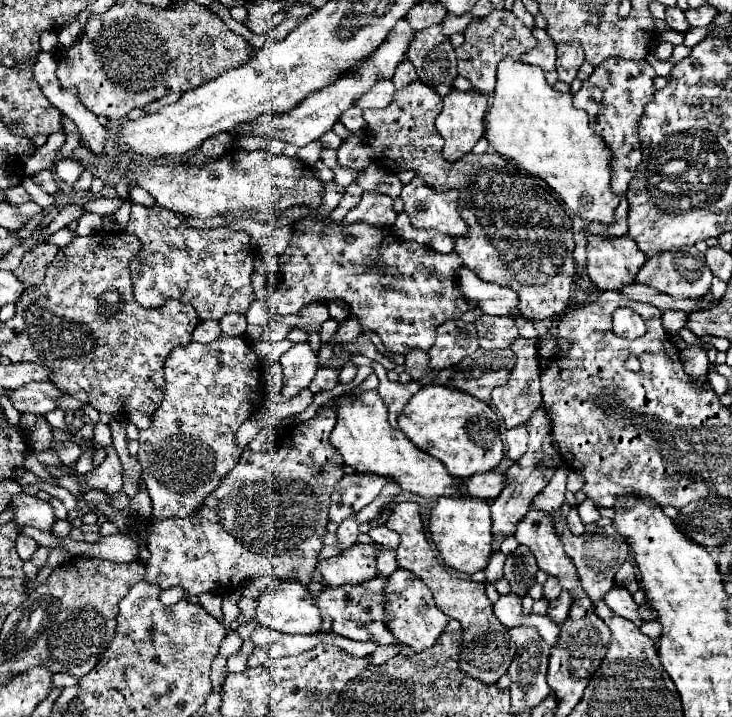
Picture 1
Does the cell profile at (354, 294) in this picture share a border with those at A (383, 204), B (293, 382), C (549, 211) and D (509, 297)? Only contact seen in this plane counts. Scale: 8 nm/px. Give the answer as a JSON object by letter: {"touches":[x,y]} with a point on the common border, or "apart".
{"A":{"touches":[365,223]},"B":"apart","C":{"touches":[459,256]},"D":{"touches":[460,290]}}

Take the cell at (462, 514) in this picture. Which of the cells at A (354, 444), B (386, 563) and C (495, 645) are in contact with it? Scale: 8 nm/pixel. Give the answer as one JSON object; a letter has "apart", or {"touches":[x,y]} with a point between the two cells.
{"A":{"touches":[446,496]},"B":"apart","C":{"touches":[438,554]}}

